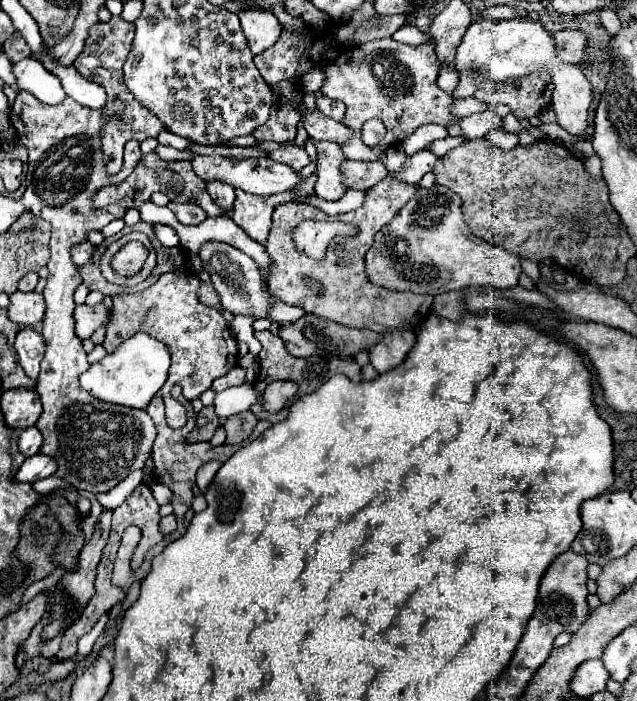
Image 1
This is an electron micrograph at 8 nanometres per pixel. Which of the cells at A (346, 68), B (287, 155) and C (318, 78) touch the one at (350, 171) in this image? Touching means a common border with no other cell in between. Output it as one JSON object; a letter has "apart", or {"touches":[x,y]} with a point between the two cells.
{"A":{"touches":[362,160]},"B":"apart","C":"apart"}

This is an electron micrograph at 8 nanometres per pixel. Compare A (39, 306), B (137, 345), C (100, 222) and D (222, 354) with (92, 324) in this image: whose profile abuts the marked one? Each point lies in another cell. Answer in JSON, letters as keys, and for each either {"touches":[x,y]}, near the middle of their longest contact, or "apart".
{"A":"apart","B":"apart","C":{"touches":[74,324]},"D":{"touches":[111,317]}}

